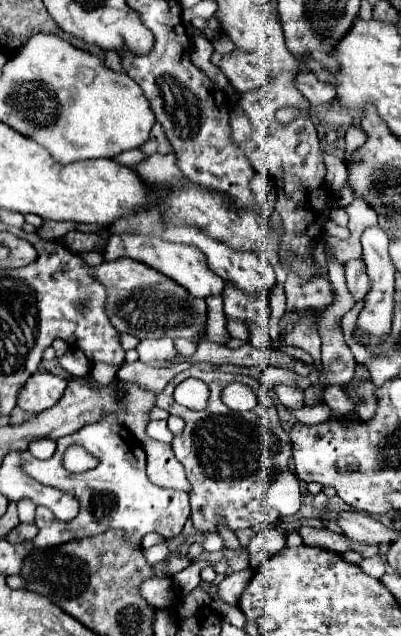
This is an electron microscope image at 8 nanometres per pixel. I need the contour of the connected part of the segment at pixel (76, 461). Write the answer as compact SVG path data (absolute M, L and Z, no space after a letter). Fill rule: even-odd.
M71 446L71 448L65 452L63 466L65 466L67 470L71 470L71 472L83 472L83 470L89 470L91 466L95 466L95 458L91 458L91 454L87 454L83 448Z

